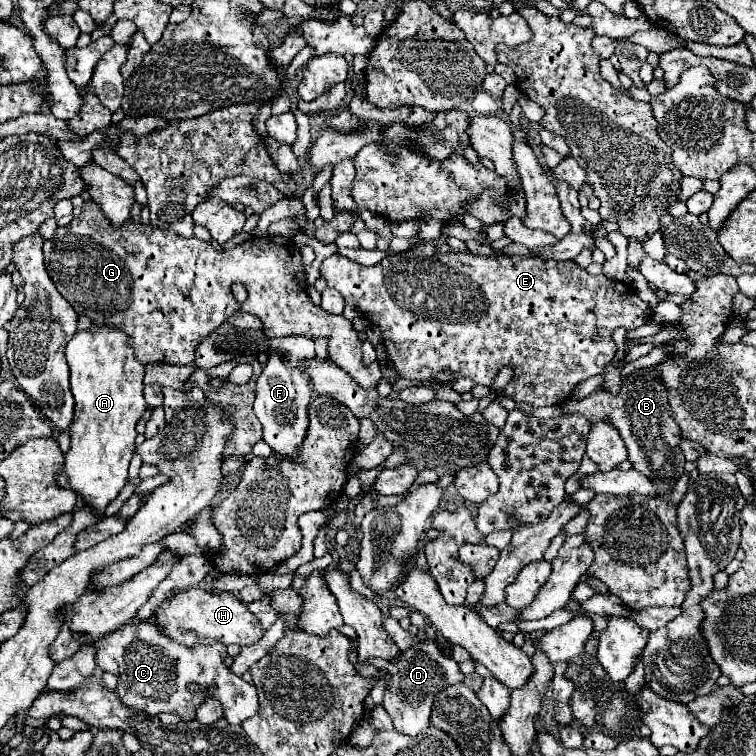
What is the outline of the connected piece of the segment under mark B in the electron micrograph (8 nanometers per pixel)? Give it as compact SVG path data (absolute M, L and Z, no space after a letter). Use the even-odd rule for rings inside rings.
M644 368L638 374L632 374L624 378L622 392L618 396L610 396L608 392L592 392L588 398L578 400L572 398L566 404L562 404L564 414L568 412L580 412L590 422L596 418L606 418L616 424L620 430L620 436L628 448L628 460L632 466L646 474L650 480L654 480L656 488L660 488L660 494L668 494L676 486L676 480L684 472L684 454L678 448L680 442L680 428L670 416L668 408L668 396L664 392L664 386L660 380L656 380L656 372L652 368Z

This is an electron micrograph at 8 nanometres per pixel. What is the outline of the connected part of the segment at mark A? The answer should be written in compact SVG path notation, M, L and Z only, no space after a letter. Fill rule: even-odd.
M92 326L88 332L76 332L66 346L66 358L74 394L74 420L70 424L70 450L64 454L64 468L56 474L56 484L74 490L102 520L106 506L128 482L136 422L148 408L142 396L144 366L136 362L134 348L128 348L128 336L116 332L116 328Z

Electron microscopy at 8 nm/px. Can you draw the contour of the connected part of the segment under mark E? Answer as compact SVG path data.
M426 244L426 246L416 246L412 250L400 252L400 254L388 254L382 262L374 264L374 266L360 266L350 262L348 258L336 253L325 259L320 266L320 274L322 278L326 278L327 286L338 290L346 304L356 306L362 314L366 314L366 318L376 324L382 332L382 340L388 352L388 358L392 362L392 366L396 368L396 372L402 378L410 378L416 380L420 384L424 382L452 382L456 378L470 378L474 384L482 384L482 386L490 386L496 378L496 374L500 372L500 368L510 366L514 370L512 380L500 390L502 396L512 398L516 404L532 404L534 408L540 406L556 406L568 400L570 392L574 390L574 386L590 376L598 376L604 372L604 368L612 362L614 354L616 354L616 344L612 340L612 330L618 326L624 326L626 330L634 330L642 324L646 324L650 320L650 304L640 300L640 296L632 290L632 286L626 286L624 282L616 282L606 278L604 274L592 276L588 274L582 266L578 266L576 262L568 260L568 262L556 262L556 260L542 260L542 258L524 258L524 256L482 256L482 254L472 254L472 252L456 252L452 250L448 244Z

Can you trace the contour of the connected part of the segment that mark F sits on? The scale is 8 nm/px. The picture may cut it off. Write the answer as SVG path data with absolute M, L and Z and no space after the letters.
M284 336L270 340L270 358L264 366L254 398L254 414L262 424L262 440L272 448L272 452L280 454L286 460L296 460L300 454L300 446L306 438L308 430L308 402L310 402L310 382L296 368L300 358L314 356L314 340L306 336Z

